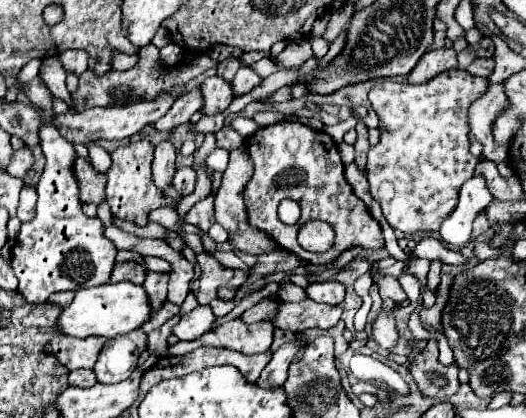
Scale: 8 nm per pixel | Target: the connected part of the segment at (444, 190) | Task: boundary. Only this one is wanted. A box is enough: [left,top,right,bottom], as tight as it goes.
[368,69,488,237]

